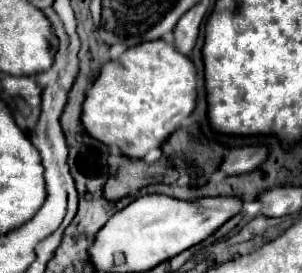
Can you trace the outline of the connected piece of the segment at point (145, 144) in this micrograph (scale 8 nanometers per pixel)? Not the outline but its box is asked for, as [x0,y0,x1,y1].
[82,40,196,158]

